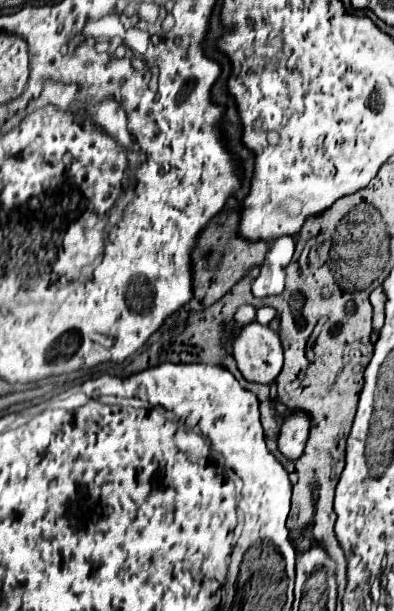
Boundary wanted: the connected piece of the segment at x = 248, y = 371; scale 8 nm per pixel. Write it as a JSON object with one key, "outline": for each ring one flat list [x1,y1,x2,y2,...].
{"outline":[[275,317,268,325,261,325,257,321,249,323,243,327,243,331,239,333,237,341,233,343,233,355,235,355,235,361,237,361,237,367,239,371,243,373,243,377,247,381,257,381,257,383,271,383,281,367,283,367,283,347,281,347,281,341,279,341,279,335,276,332,279,332,280,320]]}

